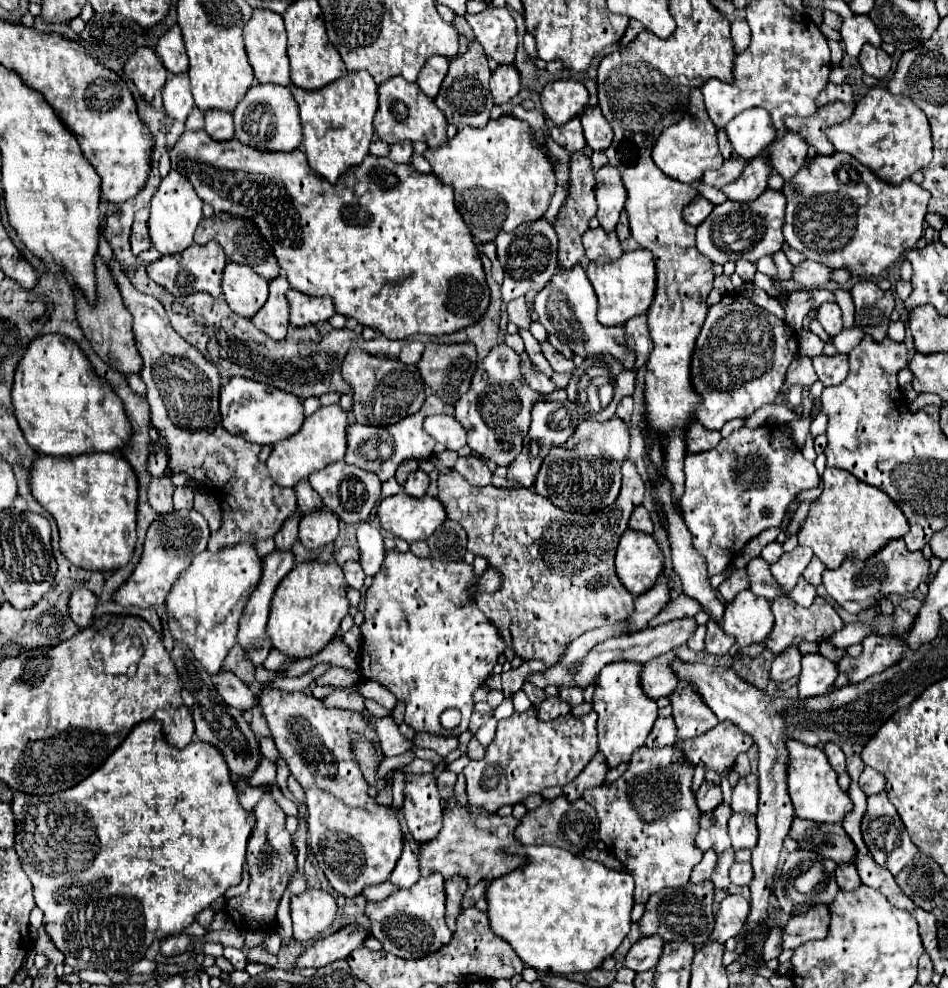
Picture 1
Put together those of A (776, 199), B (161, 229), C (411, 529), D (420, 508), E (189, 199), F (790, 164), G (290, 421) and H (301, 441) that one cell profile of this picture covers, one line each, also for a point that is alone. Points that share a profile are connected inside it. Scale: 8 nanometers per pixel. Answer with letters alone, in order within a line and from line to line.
A
B E
C D
F
G
H

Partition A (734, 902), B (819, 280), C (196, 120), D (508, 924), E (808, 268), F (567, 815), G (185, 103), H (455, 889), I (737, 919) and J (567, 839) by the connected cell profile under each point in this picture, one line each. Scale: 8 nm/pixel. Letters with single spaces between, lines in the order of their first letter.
A I
B E
C
D
F J
G
H

